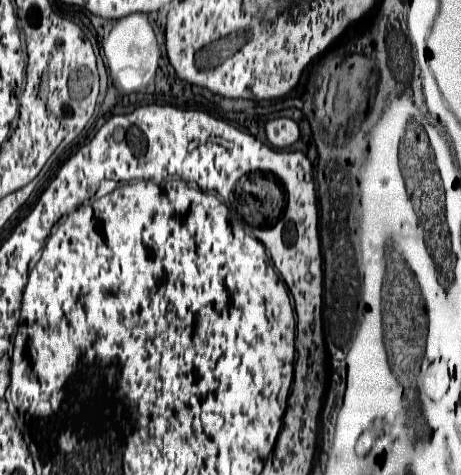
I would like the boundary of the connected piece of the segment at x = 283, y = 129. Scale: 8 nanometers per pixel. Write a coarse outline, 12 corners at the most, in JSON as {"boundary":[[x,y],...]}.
{"boundary":[[290,118],[266,124],[272,146],[288,148],[300,138],[300,128]]}

